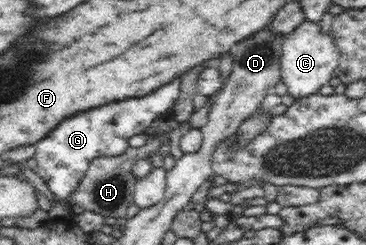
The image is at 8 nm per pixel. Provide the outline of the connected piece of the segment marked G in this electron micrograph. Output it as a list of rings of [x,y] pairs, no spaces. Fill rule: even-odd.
[[[174,78],[172,82],[165,83],[144,97],[128,98],[122,102],[117,101],[86,113],[76,114],[73,118],[64,118],[60,125],[34,144],[34,158],[37,162],[35,171],[58,199],[49,210],[51,221],[71,220],[64,205],[68,203],[69,194],[86,177],[91,162],[99,157],[120,157],[120,154],[124,154],[124,150],[128,149],[130,136],[142,134],[148,126],[152,126],[152,120],[166,118],[168,114],[172,114],[180,88],[182,78]]]

